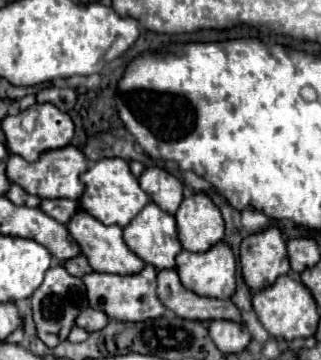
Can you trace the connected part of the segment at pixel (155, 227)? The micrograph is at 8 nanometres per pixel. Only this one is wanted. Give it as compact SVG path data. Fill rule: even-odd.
M149 203L125 229L127 247L157 271L175 269L175 257L183 249L177 237L175 217Z

